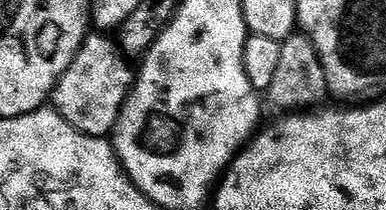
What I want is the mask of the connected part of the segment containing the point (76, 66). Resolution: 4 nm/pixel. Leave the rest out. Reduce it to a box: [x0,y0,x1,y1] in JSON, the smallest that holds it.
[50,32,137,138]

